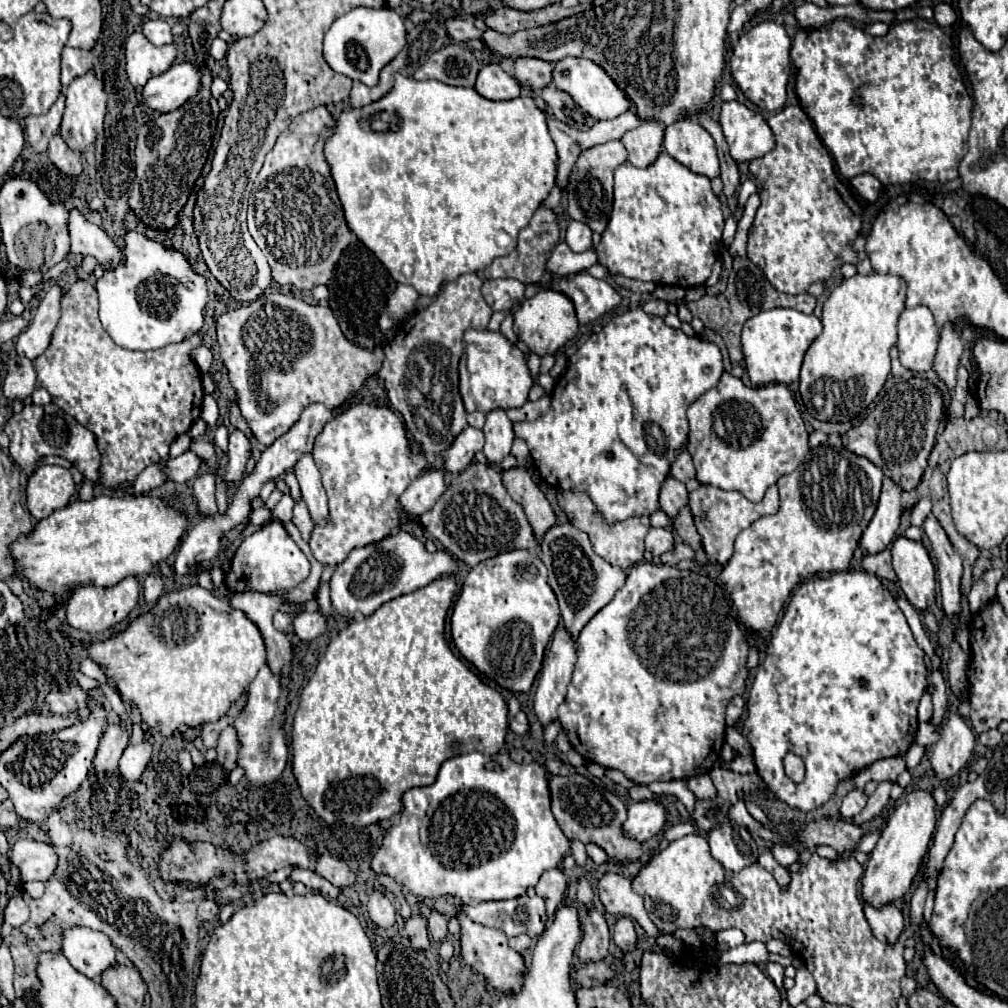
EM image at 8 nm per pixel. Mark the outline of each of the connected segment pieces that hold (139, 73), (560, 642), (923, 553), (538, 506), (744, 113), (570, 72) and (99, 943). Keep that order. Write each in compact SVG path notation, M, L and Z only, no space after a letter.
M133 33L125 43L125 71L133 85L145 85L149 77L165 73L175 61L175 45L155 47L143 33Z
M559 625L553 633L551 645L545 651L541 677L535 693L535 713L541 725L549 725L557 719L557 707L563 703L567 685L571 681L577 661L577 639L571 631Z
M899 535L891 545L893 569L899 579L899 587L917 611L927 611L935 601L935 565L929 551L921 541L911 541Z
M523 467L503 471L503 485L509 491L509 495L523 507L535 539L541 541L543 535L557 523L555 513L541 489L533 483L533 479Z
M737 101L723 103L719 123L735 161L751 161L763 157L775 147L773 131L761 113L747 109Z
M567 57L559 63L555 63L553 85L557 89L565 91L567 95L571 95L573 101L593 119L615 119L617 115L621 115L629 109L627 97L623 97L623 91L611 81L611 77L607 77L607 73L603 73L603 69L599 69L599 65L595 65L593 61L587 61L583 57Z
M69 927L61 933L61 953L69 963L89 979L97 979L107 965L115 965L117 949L105 933L89 927Z

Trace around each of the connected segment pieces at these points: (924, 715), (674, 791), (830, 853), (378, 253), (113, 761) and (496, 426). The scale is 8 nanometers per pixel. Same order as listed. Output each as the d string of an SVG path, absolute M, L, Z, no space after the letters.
M925 693L921 703L919 703L919 721L929 721L931 719L931 713L933 713L933 707L931 707L931 695Z
M655 781L649 783L647 787L657 795L675 795L687 807L687 811L691 811L695 805L695 795L689 791L687 781L663 781L663 783Z
M817 845L817 847L815 847L815 853L821 855L821 857L825 857L825 859L831 859L831 861L833 861L833 859L847 859L853 851L847 851L847 853L843 853L843 855L837 855L829 845Z
M401 73L395 75L395 87L383 99L339 115L335 135L325 145L325 157L331 165L349 229L375 253L375 257L387 267L387 271L397 283L407 283L415 287L419 295L429 297L439 293L443 277L445 283L449 283L463 273L479 273L487 265L491 265L493 259L509 255L517 245L519 231L529 225L537 207L549 197L557 175L557 149L547 129L547 113L535 105L535 99L531 95L521 95L509 101L491 101L481 97L475 89L451 87L441 81L415 81Z
M109 725L103 733L97 755L93 759L93 771L95 775L111 775L117 771L117 761L123 753L123 749L129 745L129 735L119 725Z
M493 409L487 415L487 423L483 427L485 447L483 455L489 463L501 463L513 445L513 425L503 409Z

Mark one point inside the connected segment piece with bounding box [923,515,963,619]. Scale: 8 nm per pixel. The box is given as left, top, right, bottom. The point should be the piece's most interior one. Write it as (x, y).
(949, 565)

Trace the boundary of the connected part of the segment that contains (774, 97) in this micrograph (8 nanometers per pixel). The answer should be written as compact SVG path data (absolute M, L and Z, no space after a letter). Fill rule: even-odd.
M763 21L753 25L733 45L733 55L731 55L733 79L743 91L743 95L759 109L765 109L769 113L783 109L787 99L787 83L791 75L789 51L791 51L791 37L783 29L783 25L777 25L773 21Z

